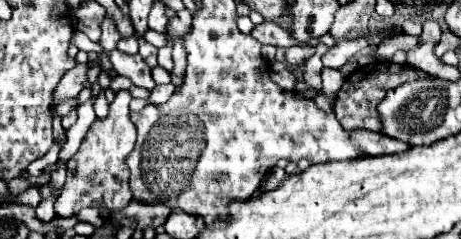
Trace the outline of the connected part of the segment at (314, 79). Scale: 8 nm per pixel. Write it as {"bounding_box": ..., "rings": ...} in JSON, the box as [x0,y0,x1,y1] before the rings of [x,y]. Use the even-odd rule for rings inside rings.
{"bounding_box":[302,43,328,91],"rings":[[[322,43],[318,45],[318,52],[314,54],[306,63],[304,63],[304,67],[302,67],[302,71],[304,71],[304,81],[308,83],[308,85],[312,85],[312,87],[316,87],[318,91],[320,91],[320,73],[322,73],[322,55],[328,50],[328,47]]]}

